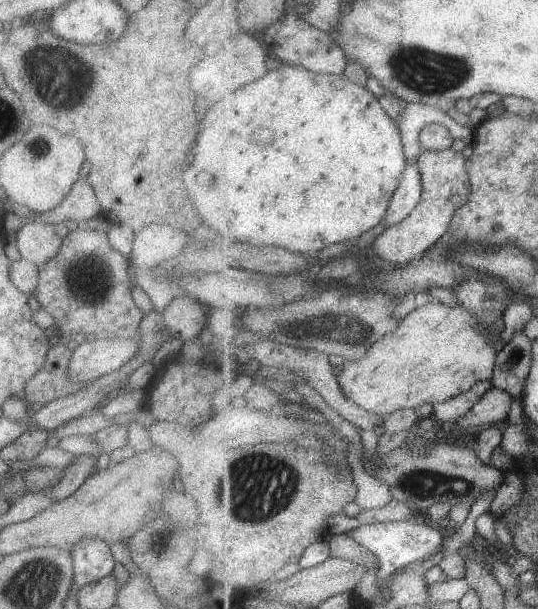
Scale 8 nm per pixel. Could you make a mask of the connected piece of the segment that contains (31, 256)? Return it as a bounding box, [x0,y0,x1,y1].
[17,222,62,267]

